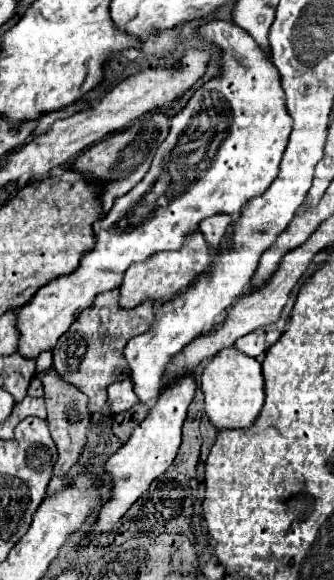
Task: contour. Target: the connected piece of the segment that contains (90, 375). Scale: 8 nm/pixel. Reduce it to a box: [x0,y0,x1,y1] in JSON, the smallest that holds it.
[54,292,154,424]

